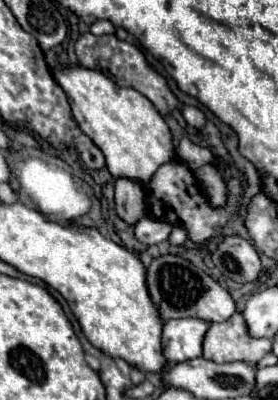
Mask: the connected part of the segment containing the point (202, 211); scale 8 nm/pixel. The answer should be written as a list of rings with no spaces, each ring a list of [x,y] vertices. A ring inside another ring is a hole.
[[[171,161],[163,167],[159,167],[159,171],[153,175],[153,179],[149,181],[147,185],[147,203],[149,203],[149,215],[155,217],[155,219],[161,219],[161,221],[169,221],[173,225],[183,225],[187,231],[189,231],[189,237],[197,243],[205,243],[209,237],[213,237],[215,229],[225,225],[227,219],[231,215],[237,213],[239,209],[239,193],[241,193],[241,175],[235,171],[235,169],[229,169],[225,167],[225,181],[227,181],[227,187],[229,187],[229,203],[225,209],[215,209],[207,203],[207,197],[203,193],[203,187],[201,183],[197,181],[197,177],[193,175],[193,171],[179,163],[179,161]]]

